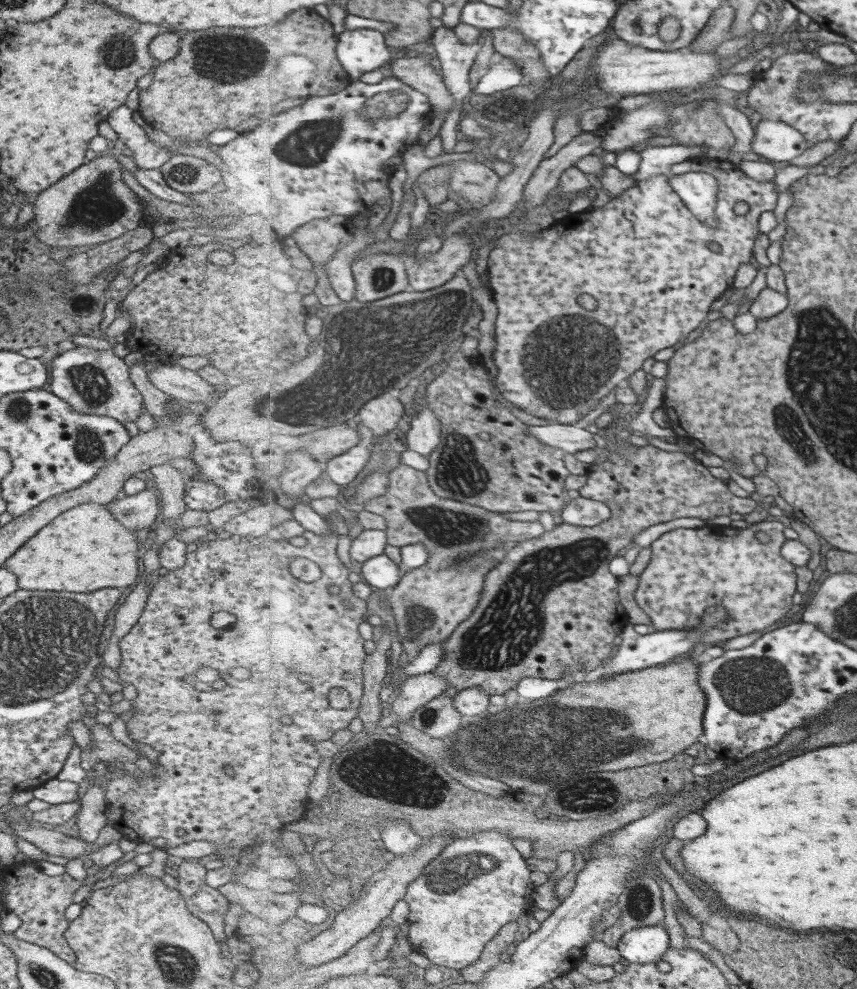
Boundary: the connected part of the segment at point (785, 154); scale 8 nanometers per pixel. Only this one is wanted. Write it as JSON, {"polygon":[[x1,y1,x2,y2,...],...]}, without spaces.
{"polygon":[[759,119,754,152,777,162,791,162,810,150,800,130,786,122]]}

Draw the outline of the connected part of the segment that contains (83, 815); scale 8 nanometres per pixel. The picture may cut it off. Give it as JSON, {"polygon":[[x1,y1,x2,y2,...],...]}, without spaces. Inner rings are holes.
{"polygon":[[102,785,90,786,85,794,79,797,82,809,76,816,75,824,80,830,80,838,87,843,93,843,101,830,107,825,105,815,105,788]]}

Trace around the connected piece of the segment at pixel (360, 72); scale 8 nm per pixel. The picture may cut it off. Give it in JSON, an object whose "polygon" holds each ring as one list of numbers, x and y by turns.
{"polygon":[[345,30,339,34,338,54,352,80,390,65,398,55,390,50,387,36,379,30]]}

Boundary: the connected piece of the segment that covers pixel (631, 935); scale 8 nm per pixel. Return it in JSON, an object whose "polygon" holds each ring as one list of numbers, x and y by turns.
{"polygon":[[643,926,631,930,619,945,629,962,650,964,663,960,670,948,670,934,665,926]]}

